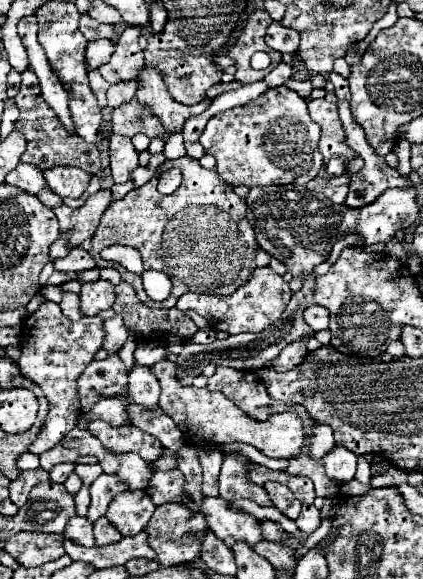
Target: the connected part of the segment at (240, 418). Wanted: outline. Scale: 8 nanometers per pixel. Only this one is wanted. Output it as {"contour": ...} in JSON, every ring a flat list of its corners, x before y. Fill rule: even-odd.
{"contour":[[161,360,153,366,153,374,161,382,161,398,159,406,169,414,179,430,185,436,187,444,195,446,221,446,227,442,245,442,261,450,269,458,293,458,299,456,301,446,303,446,303,424,299,416,293,416,291,412,275,414,265,422,253,420,241,408,237,408,229,398,225,398,221,392,211,392,205,388,195,388,195,386,181,386,181,382,175,378,177,366,169,360]]}

